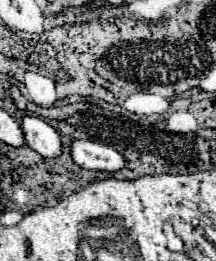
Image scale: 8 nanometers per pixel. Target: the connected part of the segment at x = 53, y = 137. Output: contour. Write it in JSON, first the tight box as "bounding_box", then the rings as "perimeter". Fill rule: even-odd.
{"bounding_box":[20,116,62,158],"perimeter":[[[24,116],[20,120],[22,132],[24,132],[24,140],[26,144],[36,150],[40,156],[44,158],[54,158],[60,154],[62,144],[60,144],[60,134],[46,124],[42,118],[38,116]]]}

